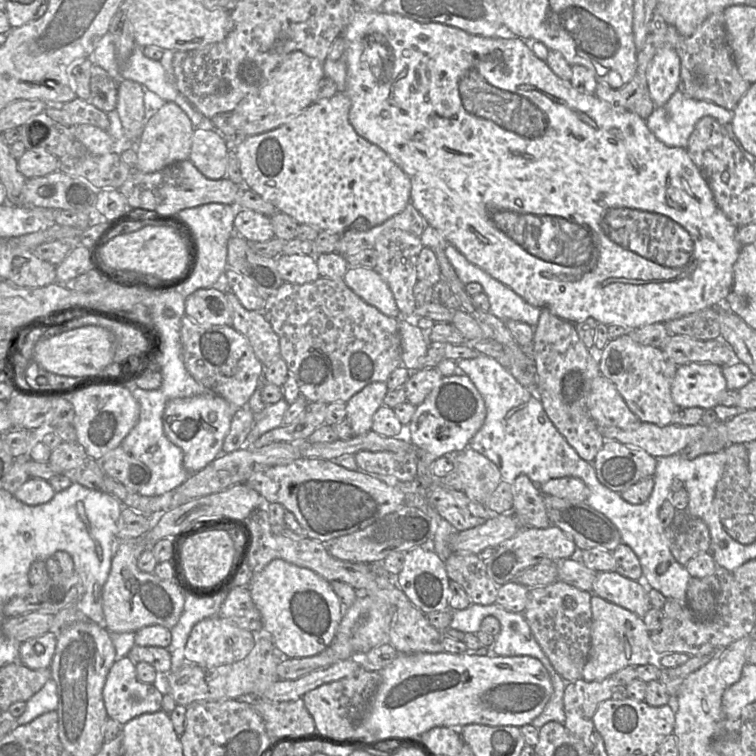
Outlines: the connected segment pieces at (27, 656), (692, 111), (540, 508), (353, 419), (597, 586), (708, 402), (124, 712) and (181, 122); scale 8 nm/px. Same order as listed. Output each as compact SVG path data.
M48 631L22 642L19 645L19 662L31 670L49 669L56 649L57 636Z
M677 90L664 106L655 107L645 122L665 145L686 149L696 123L704 116L711 116L725 126L732 121L733 111L709 101L687 97Z
M526 475L518 476L513 486L513 514L521 527L544 529L551 525L548 518L543 494L538 485Z
M372 382L348 400L346 418L351 424L354 436L371 430L373 416L383 405L387 392L386 382Z
M616 571L598 572L592 593L643 618L650 609L649 588Z
M710 363L678 366L671 386L673 402L679 408L713 409L727 391L722 367Z
M127 656L113 663L102 690L108 717L121 725L142 714L161 710L163 696L153 684L138 680L135 663Z
M166 102L145 124L143 133L135 144L136 169L153 173L179 161L188 160L195 127L188 115L174 102Z

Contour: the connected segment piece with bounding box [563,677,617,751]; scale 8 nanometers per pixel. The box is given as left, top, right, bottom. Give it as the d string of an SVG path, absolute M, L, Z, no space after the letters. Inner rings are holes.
M613 677L593 682L580 678L566 683L563 697L564 727L582 740L590 751L594 732L593 716L598 705L612 697L615 686L617 684Z

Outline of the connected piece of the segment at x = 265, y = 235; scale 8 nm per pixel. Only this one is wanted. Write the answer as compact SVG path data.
M249 209L237 210L234 229L247 241L266 242L275 237L270 217Z

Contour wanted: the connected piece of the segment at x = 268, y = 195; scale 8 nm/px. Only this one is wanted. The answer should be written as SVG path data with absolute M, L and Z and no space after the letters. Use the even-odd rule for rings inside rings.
M337 93L314 102L286 124L244 138L235 148L244 186L298 224L340 235L369 230L402 212L411 201L411 181L383 150L356 133L349 122L350 108L348 96Z

